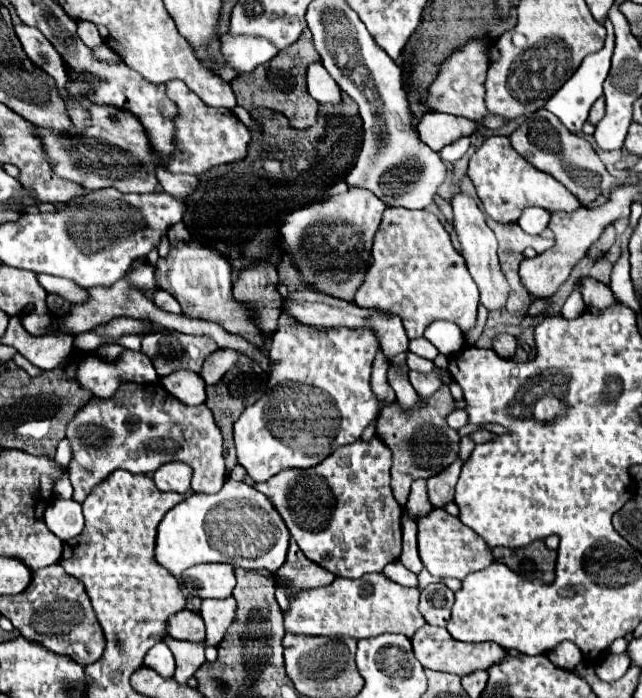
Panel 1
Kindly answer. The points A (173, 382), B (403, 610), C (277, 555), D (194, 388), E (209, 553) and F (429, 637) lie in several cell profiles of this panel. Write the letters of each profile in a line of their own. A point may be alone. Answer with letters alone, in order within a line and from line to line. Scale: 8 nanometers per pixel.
A D
B
C E
F

